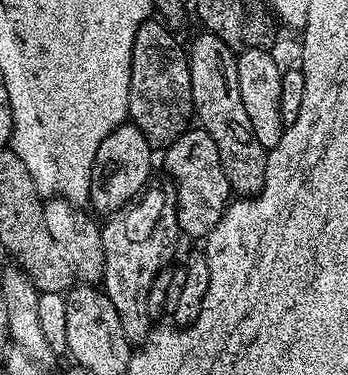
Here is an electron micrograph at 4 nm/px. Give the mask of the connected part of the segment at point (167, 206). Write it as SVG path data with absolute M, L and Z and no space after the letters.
M146 187L145 191L137 197L131 204L112 213L107 222L100 225L103 244L103 258L105 259L105 273L103 277L103 290L107 298L115 306L115 311L119 314L119 323L123 325L123 334L127 334L130 345L140 345L141 341L149 335L151 331L151 317L147 298L155 278L160 272L166 271L174 263L173 255L177 252L177 236L182 235L179 225L177 225L177 193L172 187L153 188Z

